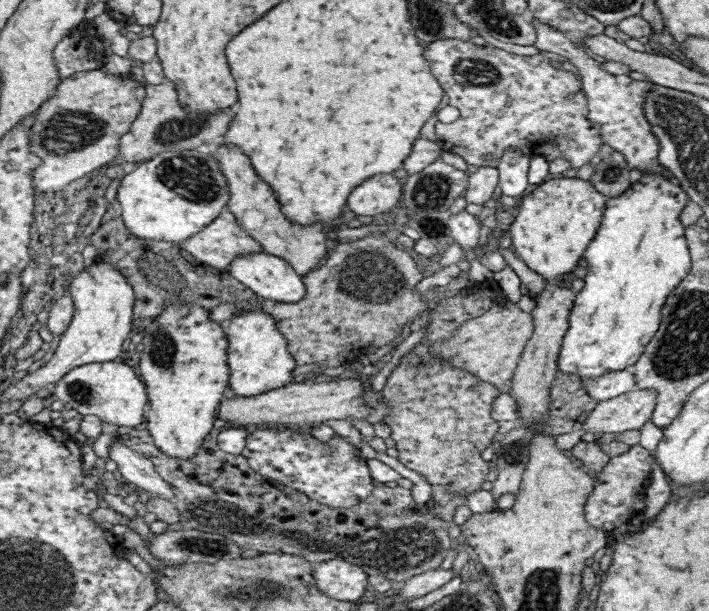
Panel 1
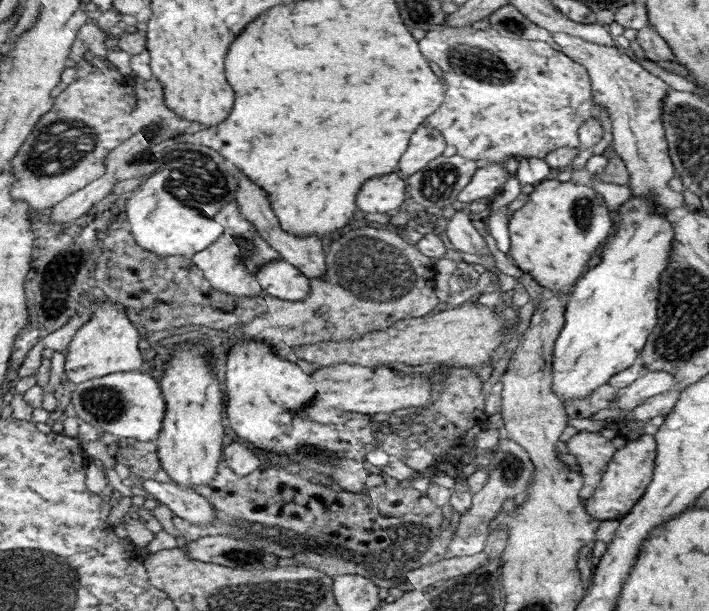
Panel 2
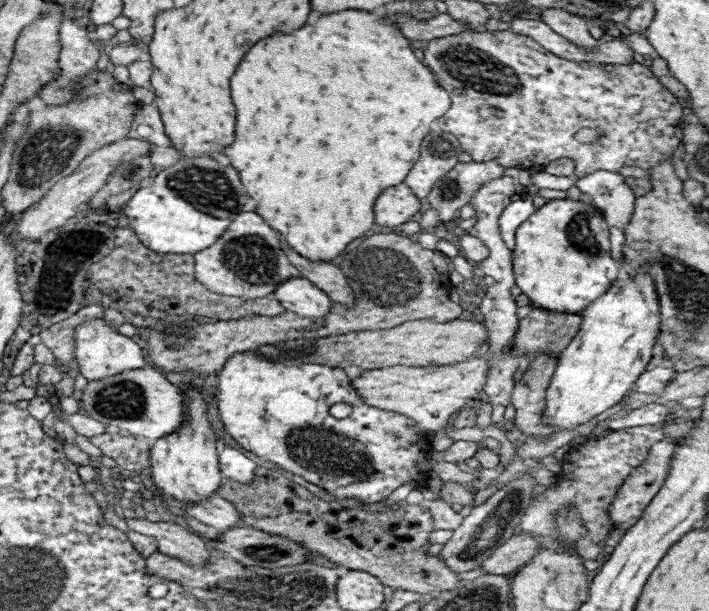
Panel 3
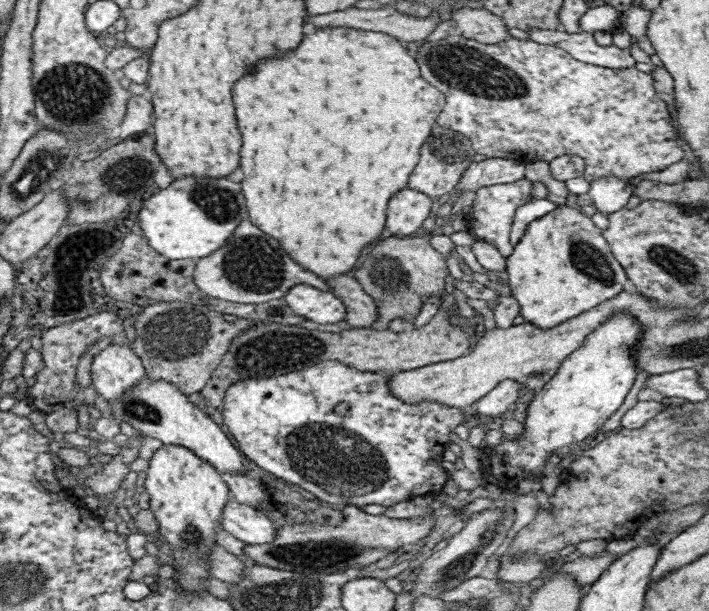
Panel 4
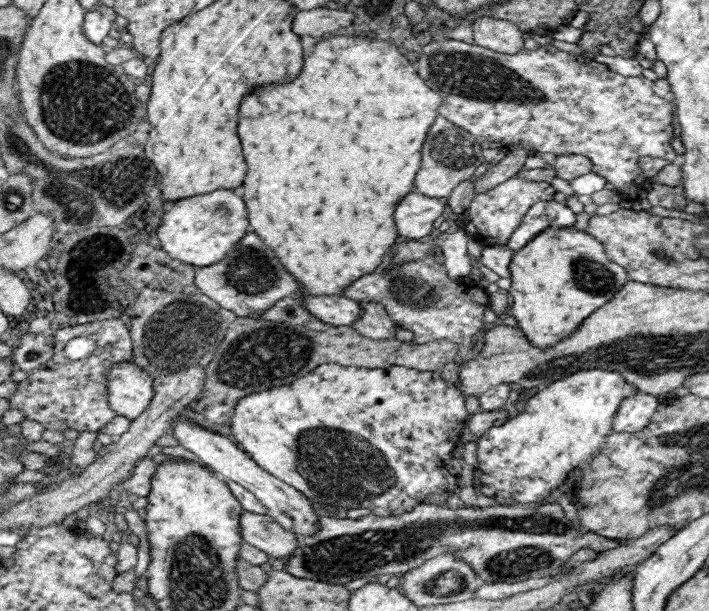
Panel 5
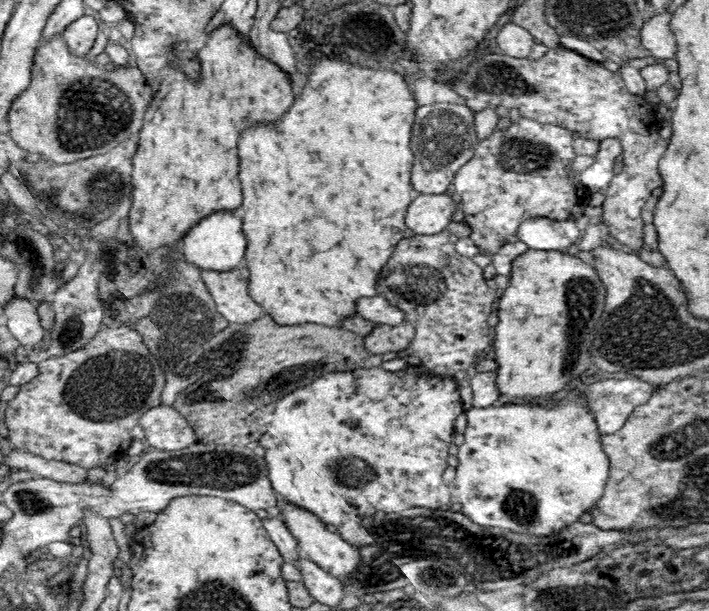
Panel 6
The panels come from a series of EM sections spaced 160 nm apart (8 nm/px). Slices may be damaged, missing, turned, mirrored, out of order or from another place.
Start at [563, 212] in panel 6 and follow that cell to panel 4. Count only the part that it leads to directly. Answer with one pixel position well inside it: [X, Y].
[493, 206]

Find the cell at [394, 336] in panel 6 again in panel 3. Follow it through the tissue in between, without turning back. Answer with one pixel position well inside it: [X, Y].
[329, 278]

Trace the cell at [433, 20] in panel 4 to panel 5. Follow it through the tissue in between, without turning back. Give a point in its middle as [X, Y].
[315, 22]

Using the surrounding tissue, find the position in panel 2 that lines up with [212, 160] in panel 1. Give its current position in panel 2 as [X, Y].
[207, 152]

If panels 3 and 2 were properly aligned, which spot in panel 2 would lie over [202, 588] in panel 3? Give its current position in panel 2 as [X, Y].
[207, 596]

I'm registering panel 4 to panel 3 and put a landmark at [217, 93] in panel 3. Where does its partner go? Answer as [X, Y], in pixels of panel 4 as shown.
[217, 93]

